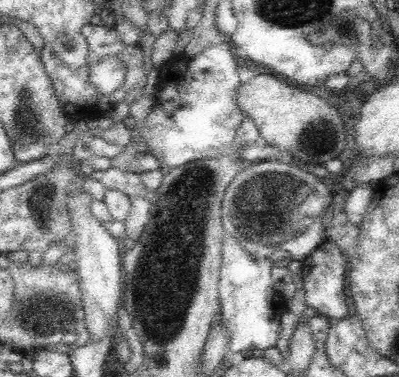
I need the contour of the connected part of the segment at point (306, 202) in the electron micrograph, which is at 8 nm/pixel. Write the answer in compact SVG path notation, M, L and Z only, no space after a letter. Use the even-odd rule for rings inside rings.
M272 160L252 163L232 180L221 201L223 232L236 236L252 257L267 258L276 251L284 250L290 253L289 261L296 266L326 240L322 216L331 204L332 196L313 173L308 175L304 169L300 170L300 166L288 166Z

